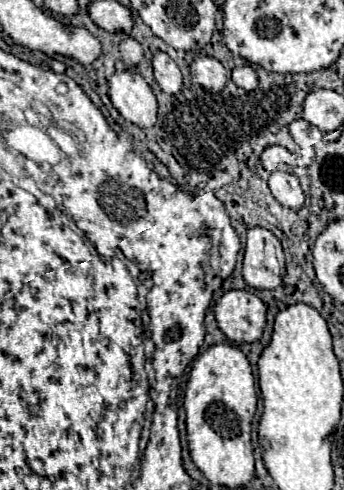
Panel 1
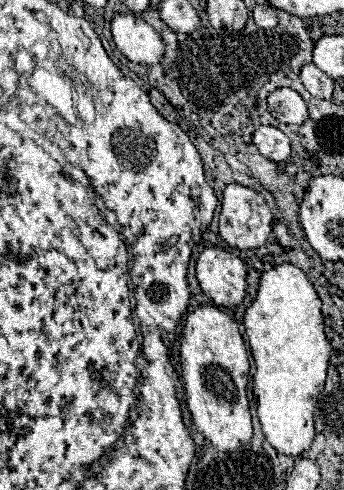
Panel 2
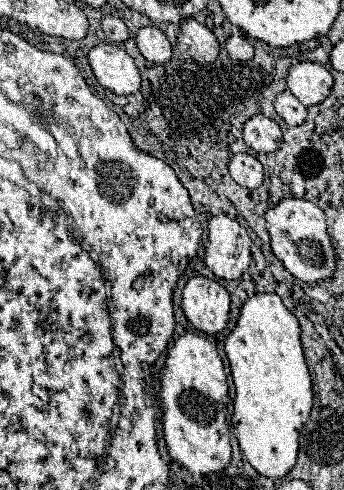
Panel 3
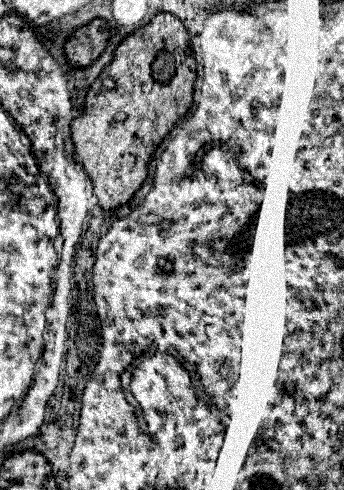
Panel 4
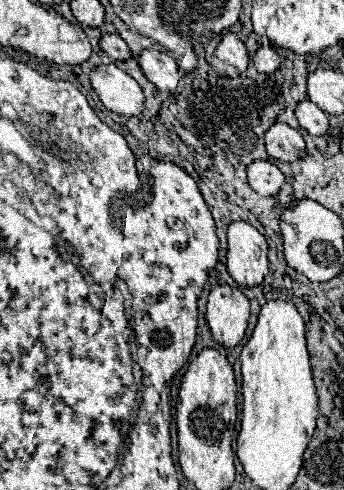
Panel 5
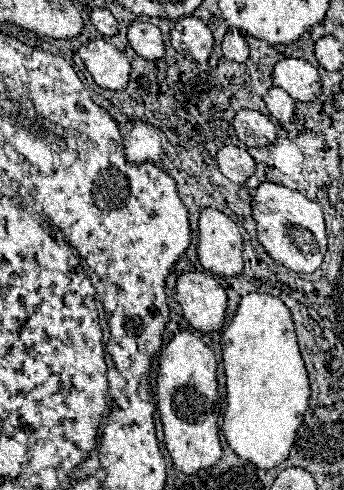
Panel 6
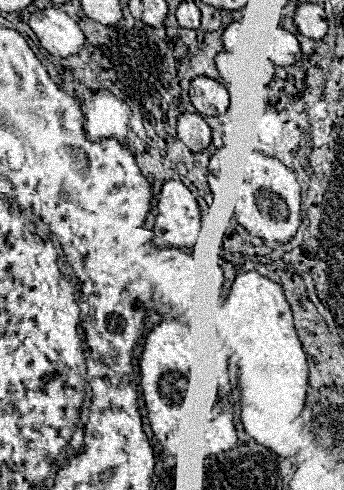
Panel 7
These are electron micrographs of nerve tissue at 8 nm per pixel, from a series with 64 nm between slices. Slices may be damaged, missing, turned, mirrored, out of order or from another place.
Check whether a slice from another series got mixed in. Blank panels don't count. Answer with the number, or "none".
4

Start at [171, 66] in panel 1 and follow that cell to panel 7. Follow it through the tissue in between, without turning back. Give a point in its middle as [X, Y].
[102, 6]

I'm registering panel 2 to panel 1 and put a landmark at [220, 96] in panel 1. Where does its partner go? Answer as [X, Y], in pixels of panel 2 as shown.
[241, 38]

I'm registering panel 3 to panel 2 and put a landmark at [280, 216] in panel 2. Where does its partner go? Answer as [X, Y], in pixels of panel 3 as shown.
[261, 246]

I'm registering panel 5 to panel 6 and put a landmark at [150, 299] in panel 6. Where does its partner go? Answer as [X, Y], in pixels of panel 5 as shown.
[179, 314]

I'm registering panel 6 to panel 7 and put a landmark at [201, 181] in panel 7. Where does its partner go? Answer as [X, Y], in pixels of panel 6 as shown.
[237, 208]

